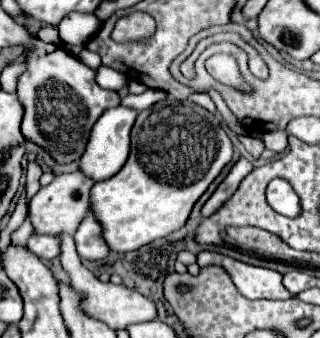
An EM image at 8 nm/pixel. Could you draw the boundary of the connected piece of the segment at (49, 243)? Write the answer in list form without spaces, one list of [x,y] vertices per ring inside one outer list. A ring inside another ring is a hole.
[[[35,234],[35,236],[29,238],[27,246],[35,256],[39,256],[43,260],[51,260],[51,258],[61,254],[61,238],[59,236],[39,236],[39,234]]]

